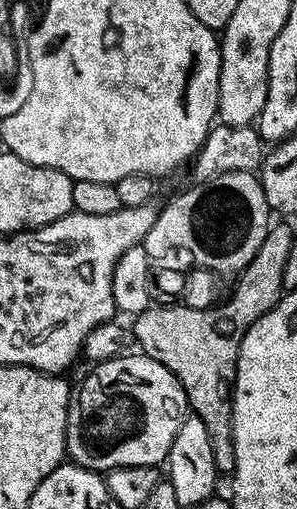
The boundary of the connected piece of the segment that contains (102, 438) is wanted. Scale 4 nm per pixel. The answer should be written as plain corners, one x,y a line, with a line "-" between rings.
120,354
111,360
100,360
92,368
95,369
80,382
79,388
77,384
71,398
71,405
69,406
69,414
67,415
67,456
69,457
70,463
80,464
82,468
88,468
100,474
106,474
111,469
120,468
121,466
162,465
166,461
169,450
173,446
173,438
177,438
177,430
181,430
181,422
184,416
188,415
189,412
187,395
179,379
165,366
161,366
161,362
157,362
153,358
142,354
136,354
136,356

